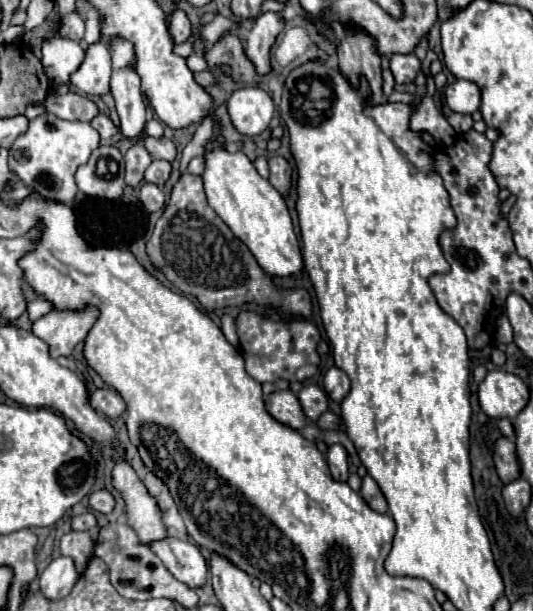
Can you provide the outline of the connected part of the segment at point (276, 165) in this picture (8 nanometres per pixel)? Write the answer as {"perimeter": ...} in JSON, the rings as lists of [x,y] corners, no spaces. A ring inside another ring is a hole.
{"perimeter":[[[273,156],[269,160],[269,182],[285,196],[289,192],[289,186],[291,186],[291,166],[285,158],[281,156]]]}

